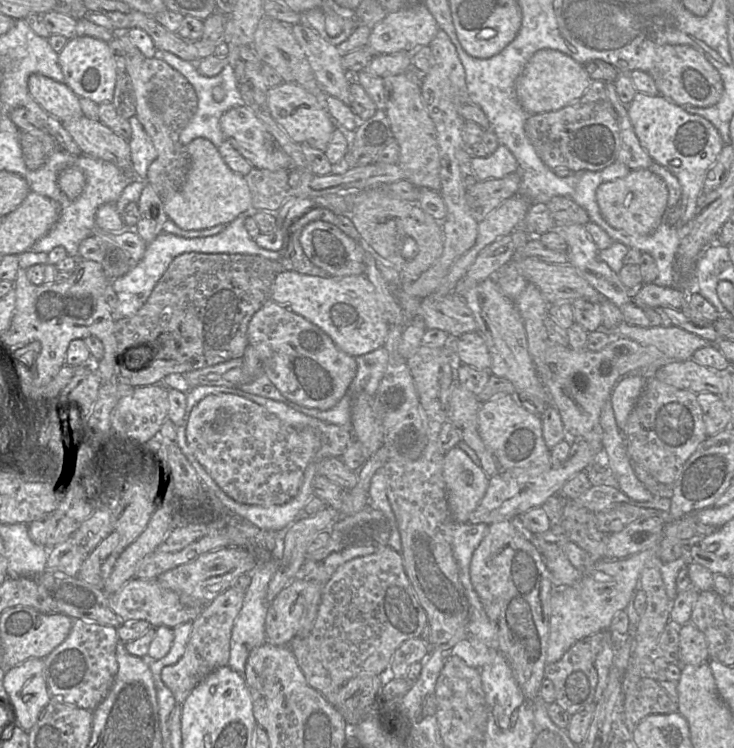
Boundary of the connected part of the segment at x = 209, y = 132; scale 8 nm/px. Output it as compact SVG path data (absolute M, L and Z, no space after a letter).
M157 50L155 57L163 60L173 69L177 70L187 81L193 86L197 98L197 110L179 135L179 142L186 147L192 140L196 138L204 138L219 147L225 140L220 128L221 116L231 108L244 105L243 99L238 89L235 71L232 63L227 63L224 69L216 76L206 77L201 75L196 64L180 59L174 54L164 50Z

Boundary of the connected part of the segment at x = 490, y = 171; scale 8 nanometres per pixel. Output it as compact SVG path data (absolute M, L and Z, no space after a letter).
M501 144L488 157L473 157L471 165L478 181L501 179L519 170L514 155L506 146Z

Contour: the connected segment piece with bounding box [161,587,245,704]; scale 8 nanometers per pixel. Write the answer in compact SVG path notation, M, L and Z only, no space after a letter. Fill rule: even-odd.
M231 587L204 606L192 622L192 631L182 657L162 669L161 679L171 690L177 703L182 704L194 687L209 673L219 667L228 666L232 628L242 608L244 593Z

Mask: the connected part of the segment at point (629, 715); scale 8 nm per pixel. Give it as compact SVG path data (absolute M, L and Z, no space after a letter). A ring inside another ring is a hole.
M641 677L633 688L625 693L623 712L625 724L633 732L640 721L649 715L678 712L678 703L670 697L669 693L656 680Z

